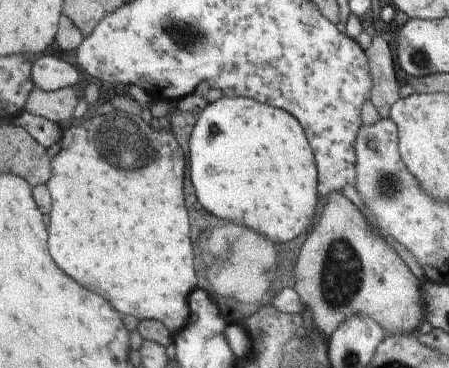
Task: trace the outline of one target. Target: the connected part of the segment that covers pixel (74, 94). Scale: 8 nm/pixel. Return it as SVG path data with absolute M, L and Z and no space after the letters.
M35 86L25 104L25 110L66 126L73 122L72 116L80 97L81 91L78 87L46 92Z

